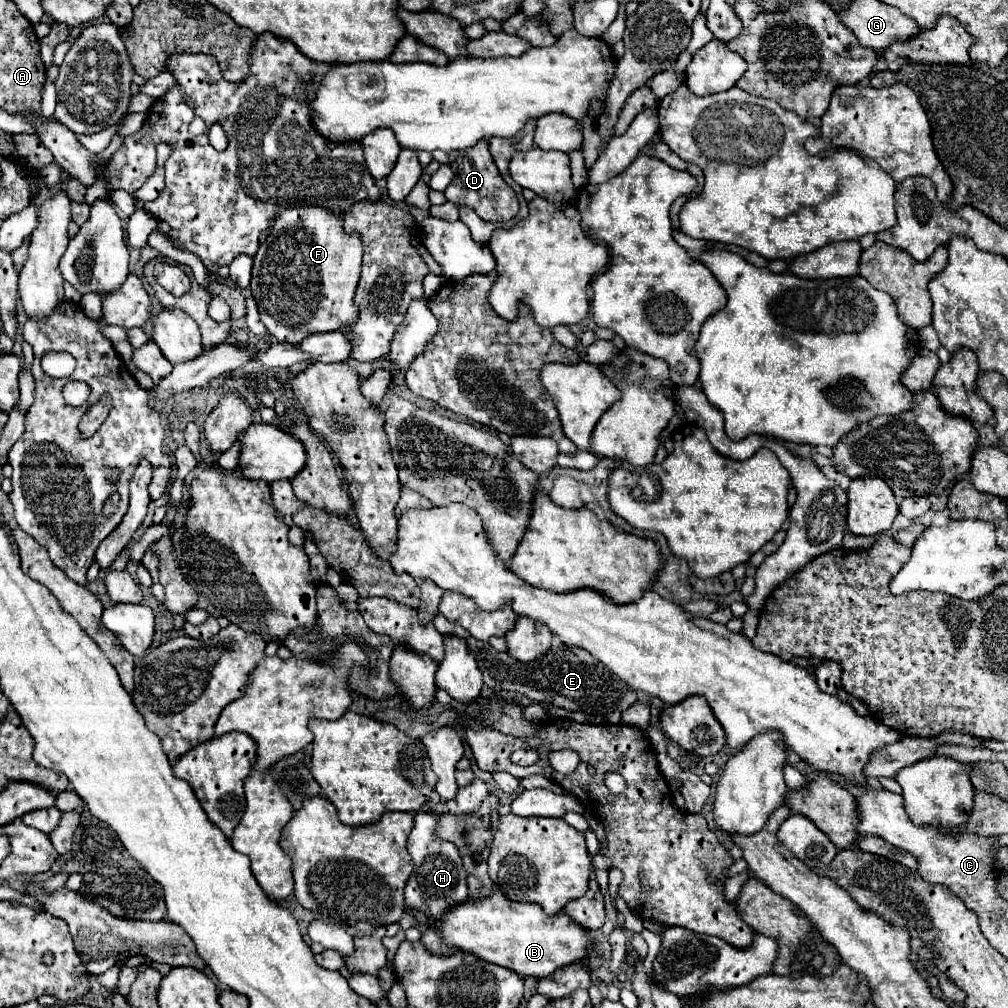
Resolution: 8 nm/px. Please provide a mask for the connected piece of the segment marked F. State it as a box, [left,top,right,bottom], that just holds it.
[252,207,362,345]

